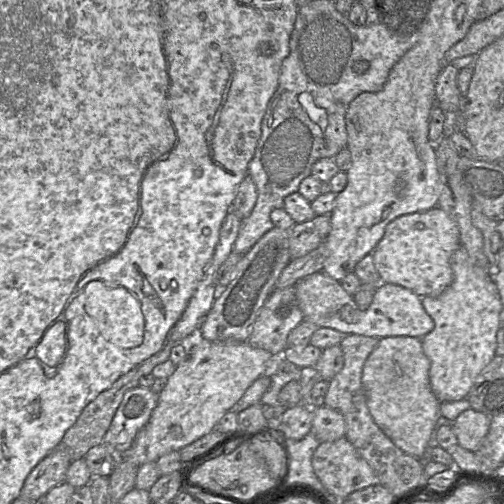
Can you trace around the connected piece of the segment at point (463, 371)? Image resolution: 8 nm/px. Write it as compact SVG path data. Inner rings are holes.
M460 245L450 259L453 271L451 285L439 296L421 297L425 311L433 319L435 326L431 332L421 338L422 348L430 360L430 386L440 402L458 401L466 398L477 377L496 356L497 331L500 328L502 302L498 294L492 273L475 266L470 260L466 249Z

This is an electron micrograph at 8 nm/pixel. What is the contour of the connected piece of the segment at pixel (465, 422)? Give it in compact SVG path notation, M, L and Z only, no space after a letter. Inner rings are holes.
M471 407L460 413L453 423L453 431L458 444L467 450L476 452L489 432L491 418Z

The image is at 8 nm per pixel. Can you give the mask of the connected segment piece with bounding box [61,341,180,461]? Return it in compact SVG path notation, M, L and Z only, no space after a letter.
M166 341L158 353L154 354L150 358L135 366L128 373L121 376L111 388L101 392L83 409L77 421L71 428L67 430L61 442L61 447L67 448L72 461L84 458L86 453L91 448L102 444L103 438L111 425L112 419L123 399L124 394L132 388L139 387L139 379L142 376L150 374L154 367L157 365L167 361L169 359L172 348L178 344L180 343L172 343Z

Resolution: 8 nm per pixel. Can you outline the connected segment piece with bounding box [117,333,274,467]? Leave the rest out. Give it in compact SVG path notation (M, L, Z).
M199 333L186 342L186 353L187 359L179 364L167 379L148 423L138 432L132 446L127 451L117 454L117 461L130 462L140 467L148 462L156 462L165 454L180 451L209 433L226 412L234 410L234 405L246 389L263 375L274 359L268 351L253 347L248 341L213 342L202 338Z

